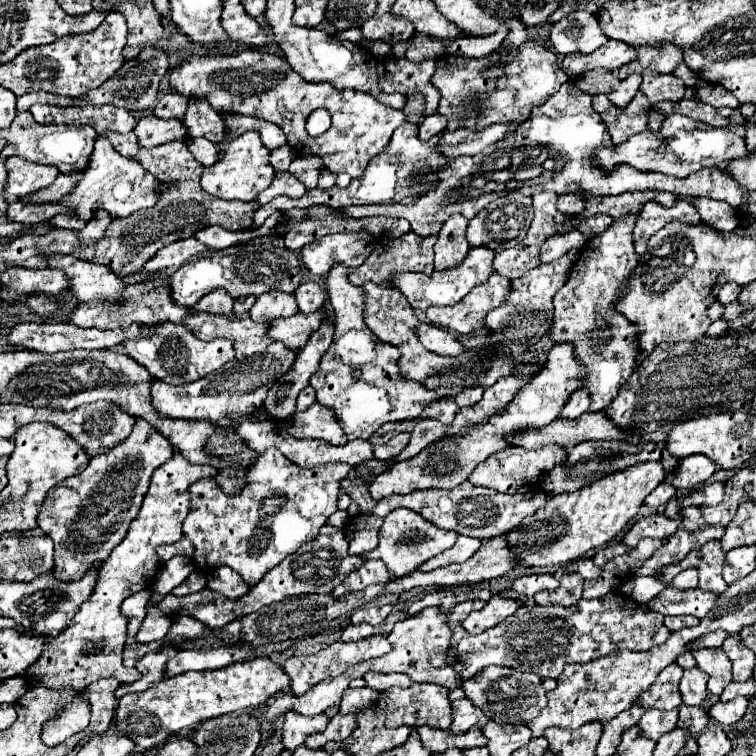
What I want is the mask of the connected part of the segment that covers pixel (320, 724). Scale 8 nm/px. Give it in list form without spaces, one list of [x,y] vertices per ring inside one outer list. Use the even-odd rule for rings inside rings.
[[[287,712],[283,724],[283,746],[289,752],[295,752],[299,746],[303,746],[309,732],[323,732],[325,726],[327,726],[325,714],[303,716],[297,712]]]

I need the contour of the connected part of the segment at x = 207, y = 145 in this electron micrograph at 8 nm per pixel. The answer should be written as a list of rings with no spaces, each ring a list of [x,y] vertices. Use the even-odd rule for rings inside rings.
[[[191,138],[189,140],[189,150],[195,156],[195,160],[203,166],[211,166],[217,160],[217,148],[213,142],[205,138]]]

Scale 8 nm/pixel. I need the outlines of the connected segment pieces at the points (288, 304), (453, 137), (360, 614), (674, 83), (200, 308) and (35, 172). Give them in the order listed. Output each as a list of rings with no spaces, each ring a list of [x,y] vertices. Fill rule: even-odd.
[[[275,290],[261,294],[249,310],[252,320],[265,323],[279,317],[288,318],[295,314],[297,314],[297,302],[293,294],[279,294]]]
[[[487,126],[483,130],[455,130],[441,138],[439,152],[443,152],[447,158],[457,158],[463,154],[479,154],[487,146],[503,140],[507,134],[513,134],[517,126]]]
[[[371,604],[371,606],[367,606],[367,608],[359,608],[349,620],[351,620],[351,624],[361,624],[361,622],[367,622],[367,624],[373,624],[373,626],[377,626],[377,624],[381,624],[387,616],[389,616],[389,612],[391,612],[391,604],[385,604],[385,606],[379,606],[379,604]]]
[[[645,70],[643,74],[641,92],[649,98],[651,104],[663,102],[663,100],[681,100],[685,92],[685,84],[675,74],[651,74],[651,70]]]
[[[215,290],[207,296],[201,298],[201,302],[197,302],[195,306],[191,306],[189,310],[193,314],[199,314],[199,312],[207,312],[207,314],[213,314],[213,316],[233,316],[233,304],[235,300],[227,294],[227,290]]]
[[[19,156],[7,158],[5,166],[9,170],[9,182],[7,182],[5,192],[11,196],[17,196],[17,198],[23,198],[35,190],[49,186],[59,174],[59,170],[55,166],[33,164]]]

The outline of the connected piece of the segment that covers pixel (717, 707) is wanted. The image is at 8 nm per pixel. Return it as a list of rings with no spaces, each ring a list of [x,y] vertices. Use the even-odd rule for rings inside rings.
[[[739,696],[739,698],[733,698],[733,700],[729,700],[729,702],[717,700],[717,702],[707,710],[707,714],[709,714],[709,718],[713,718],[715,722],[725,724],[725,726],[731,726],[731,724],[739,722],[739,720],[745,716],[747,708],[749,708],[749,698]]]

